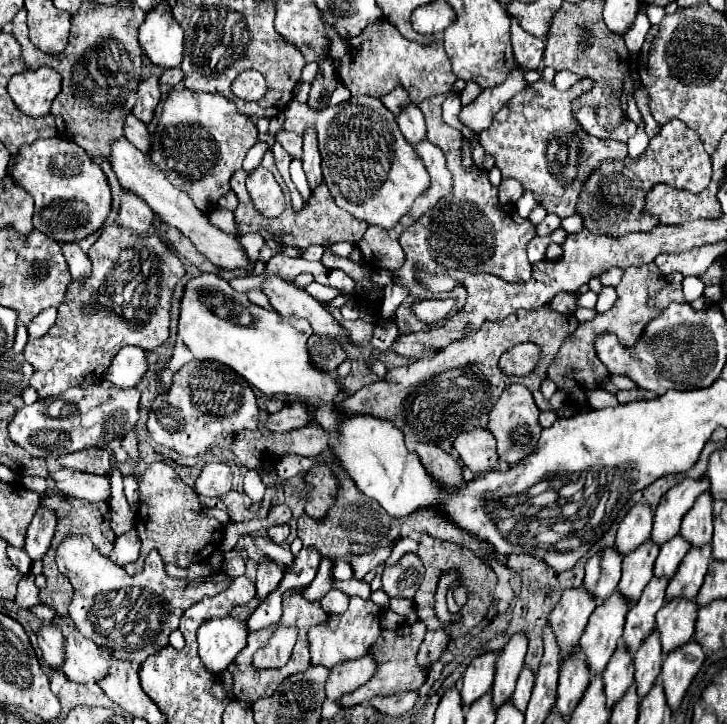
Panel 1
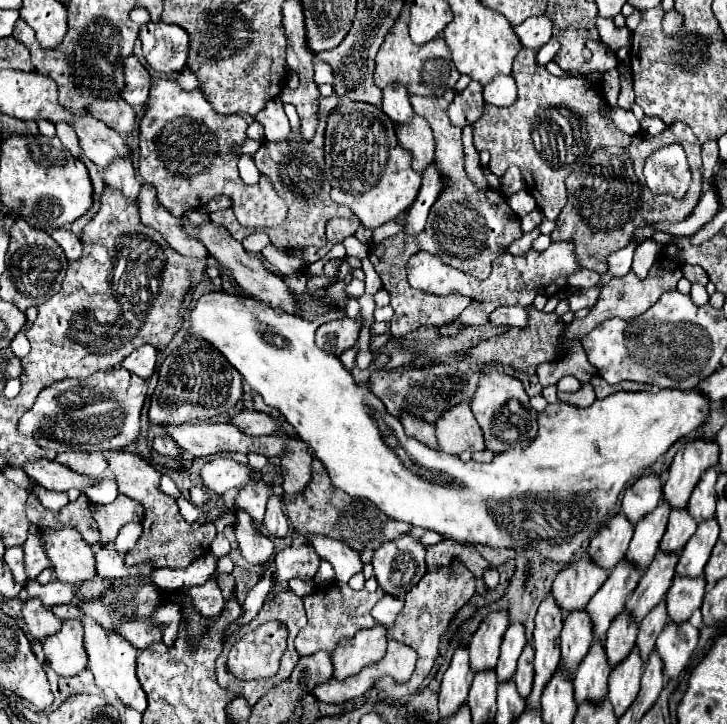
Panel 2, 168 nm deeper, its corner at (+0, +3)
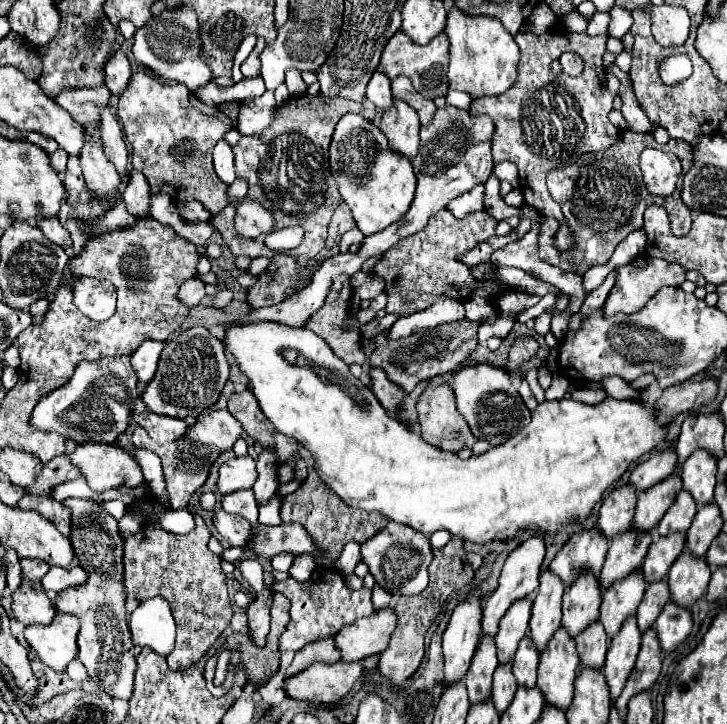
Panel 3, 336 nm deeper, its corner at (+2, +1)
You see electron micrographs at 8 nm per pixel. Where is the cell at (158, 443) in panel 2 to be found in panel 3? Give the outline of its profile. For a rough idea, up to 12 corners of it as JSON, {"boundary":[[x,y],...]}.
{"boundary":[[228,410],[202,414],[188,438],[135,446],[161,458],[170,504],[186,508],[222,450],[244,434]]}

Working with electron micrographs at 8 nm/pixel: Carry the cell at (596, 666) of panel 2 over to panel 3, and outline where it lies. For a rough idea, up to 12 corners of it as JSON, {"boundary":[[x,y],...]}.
{"boundary":[[594,622],[576,638],[580,668],[602,670],[608,636]]}

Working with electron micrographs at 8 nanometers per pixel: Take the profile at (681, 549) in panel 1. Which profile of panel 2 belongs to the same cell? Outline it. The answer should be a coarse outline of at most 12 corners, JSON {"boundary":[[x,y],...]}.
{"boundary":[[686,508],[672,510],[662,552],[682,552],[696,532]]}

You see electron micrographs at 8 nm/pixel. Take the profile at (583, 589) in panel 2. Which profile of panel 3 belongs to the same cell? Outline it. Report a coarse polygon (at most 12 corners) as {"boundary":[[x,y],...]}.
{"boundary":[[600,530],[572,534],[550,562],[566,586],[598,576],[608,540]]}

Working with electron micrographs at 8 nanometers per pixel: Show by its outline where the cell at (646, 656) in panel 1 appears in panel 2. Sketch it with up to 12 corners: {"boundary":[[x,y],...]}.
{"boundary":[[666,602],[638,624],[638,648],[646,662],[668,620]]}

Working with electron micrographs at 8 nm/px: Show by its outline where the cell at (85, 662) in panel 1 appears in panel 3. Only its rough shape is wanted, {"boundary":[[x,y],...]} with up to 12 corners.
{"boundary":[[56,614],[48,626],[28,626],[26,640],[54,672],[78,656],[80,622]]}

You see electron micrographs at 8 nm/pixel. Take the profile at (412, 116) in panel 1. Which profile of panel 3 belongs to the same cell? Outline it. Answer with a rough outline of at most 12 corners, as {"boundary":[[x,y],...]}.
{"boundary":[[376,72],[366,98],[380,110],[394,106],[390,80]]}

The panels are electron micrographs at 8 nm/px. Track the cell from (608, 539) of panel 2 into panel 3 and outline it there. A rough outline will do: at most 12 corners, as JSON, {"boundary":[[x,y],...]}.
{"boundary":[[616,488],[602,504],[598,528],[612,540],[632,526],[636,490]]}

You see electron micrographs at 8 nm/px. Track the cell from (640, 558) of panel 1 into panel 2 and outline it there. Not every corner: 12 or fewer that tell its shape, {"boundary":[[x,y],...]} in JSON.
{"boundary":[[660,500],[634,530],[626,558],[648,568],[666,532],[670,504]]}

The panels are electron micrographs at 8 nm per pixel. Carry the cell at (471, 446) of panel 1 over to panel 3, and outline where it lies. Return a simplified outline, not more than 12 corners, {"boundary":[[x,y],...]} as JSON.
{"boundary":[[448,384],[416,404],[422,438],[448,452],[472,448]]}

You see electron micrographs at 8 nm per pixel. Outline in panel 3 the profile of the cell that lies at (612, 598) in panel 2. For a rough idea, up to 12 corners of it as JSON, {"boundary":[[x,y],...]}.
{"boundary":[[650,534],[644,542],[632,538],[612,540],[600,588],[636,572],[648,554]]}

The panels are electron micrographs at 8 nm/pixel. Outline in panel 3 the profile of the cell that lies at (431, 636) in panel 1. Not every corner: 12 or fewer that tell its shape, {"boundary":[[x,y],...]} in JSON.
{"boundary":[[462,538],[434,550],[430,584],[402,596],[398,626],[378,670],[404,684],[424,658],[424,638],[446,600],[474,570]]}

